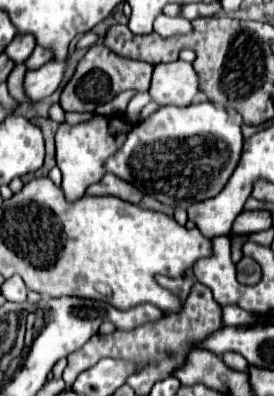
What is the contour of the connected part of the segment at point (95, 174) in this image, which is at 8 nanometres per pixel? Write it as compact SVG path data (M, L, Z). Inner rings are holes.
M136 93L130 99L128 109L126 109L126 115L130 115L130 123L124 117L118 119L118 117L94 115L94 119L88 121L88 123L80 123L80 125L74 125L74 127L68 127L66 123L62 123L58 127L58 131L56 131L56 163L62 171L62 191L64 191L66 199L76 201L76 199L84 197L86 187L96 183L106 173L104 171L104 161L122 147L128 131L134 127L134 121L136 121L138 113L150 101L152 101L152 97L148 93Z

